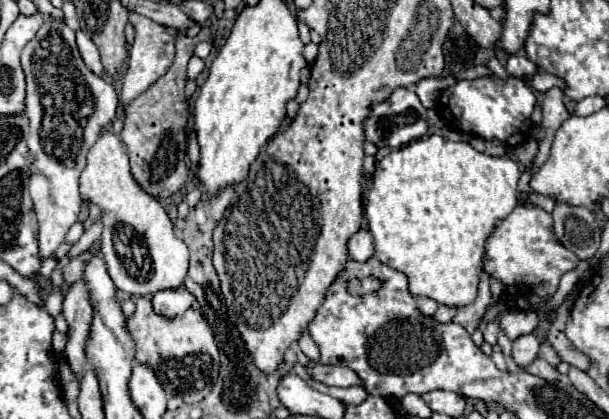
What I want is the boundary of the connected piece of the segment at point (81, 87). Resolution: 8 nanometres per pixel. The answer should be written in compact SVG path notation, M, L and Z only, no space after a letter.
M46 18L44 26L38 30L36 38L28 42L22 52L22 68L26 74L26 114L30 120L30 136L28 136L28 154L32 154L28 190L34 202L34 210L38 214L40 236L40 260L50 258L56 248L62 244L68 228L78 220L80 214L80 192L78 178L86 166L86 154L90 146L98 140L100 130L104 130L114 118L118 108L118 96L114 88L100 76L96 76L82 60L74 30L66 26L66 22L58 22L54 18Z

